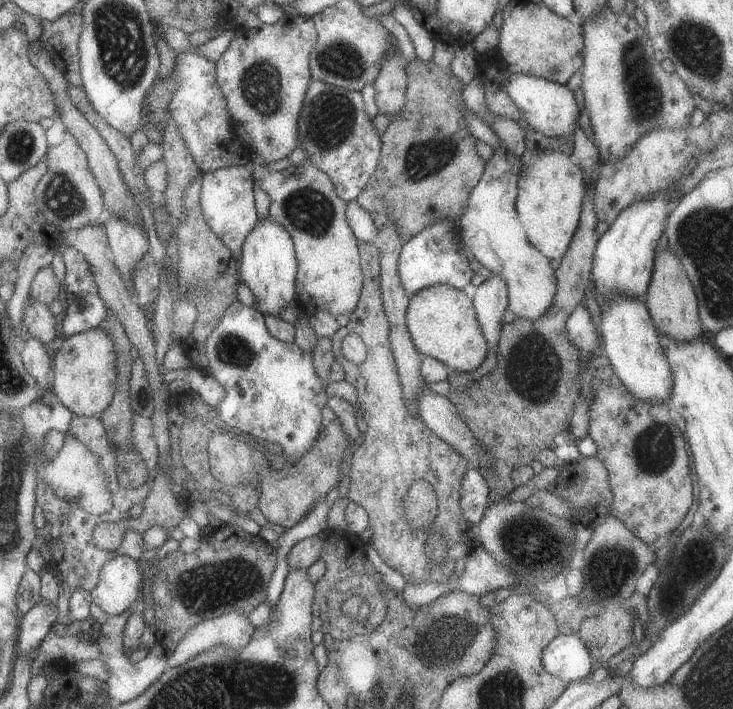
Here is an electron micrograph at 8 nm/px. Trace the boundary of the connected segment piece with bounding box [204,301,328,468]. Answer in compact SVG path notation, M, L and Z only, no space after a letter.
M236 301L222 313L218 324L207 336L204 357L207 372L224 390L224 398L215 406L215 410L219 419L226 423L226 428L232 433L249 434L257 441L279 444L286 461L283 468L289 468L299 461L323 428L321 409L328 400L325 387L315 374L312 354L293 343L281 343L273 339L264 326L263 315Z

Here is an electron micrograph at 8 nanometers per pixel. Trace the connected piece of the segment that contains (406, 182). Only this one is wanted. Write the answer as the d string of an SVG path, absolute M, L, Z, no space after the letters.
M417 57L411 64L405 65L405 74L406 105L399 110L400 114L390 119L385 132L381 134L379 162L355 199L369 213L377 227L391 220L397 236L403 242L437 220L447 218L457 223L463 212L463 204L467 202L471 189L484 169L484 161L475 151L475 139L463 123L461 82L448 68L437 66L433 60L425 64Z

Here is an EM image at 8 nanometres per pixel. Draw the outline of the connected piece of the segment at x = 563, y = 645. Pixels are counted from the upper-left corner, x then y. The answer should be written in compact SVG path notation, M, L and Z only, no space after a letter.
M575 633L557 634L542 653L542 664L546 672L566 681L582 681L589 672L593 658Z

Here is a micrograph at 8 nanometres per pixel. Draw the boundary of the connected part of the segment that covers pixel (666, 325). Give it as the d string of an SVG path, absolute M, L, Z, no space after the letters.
M667 247L654 254L653 272L643 301L657 332L663 332L673 340L683 340L683 342L693 340L702 330L697 298L691 282L681 268L675 252L671 252Z

